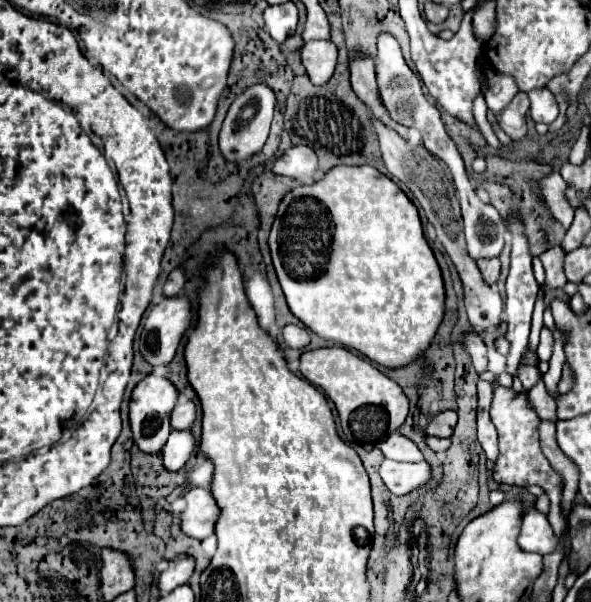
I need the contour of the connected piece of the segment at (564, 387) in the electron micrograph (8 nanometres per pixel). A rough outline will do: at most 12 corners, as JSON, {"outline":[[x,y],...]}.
{"outline":[[565,362],[559,392],[565,394],[575,384],[573,370]]}

